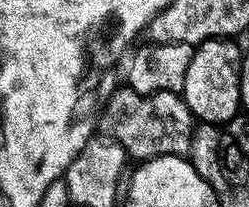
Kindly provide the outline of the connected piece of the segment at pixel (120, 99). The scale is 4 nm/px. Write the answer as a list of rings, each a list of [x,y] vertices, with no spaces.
[[[119,86],[110,94],[110,100],[104,105],[102,116],[98,119],[101,134],[112,137],[126,150],[127,156],[134,161],[159,159],[169,155],[190,155],[190,146],[194,144],[194,132],[196,120],[194,114],[188,109],[188,105],[177,91],[161,91],[151,95],[136,93],[131,87]]]

